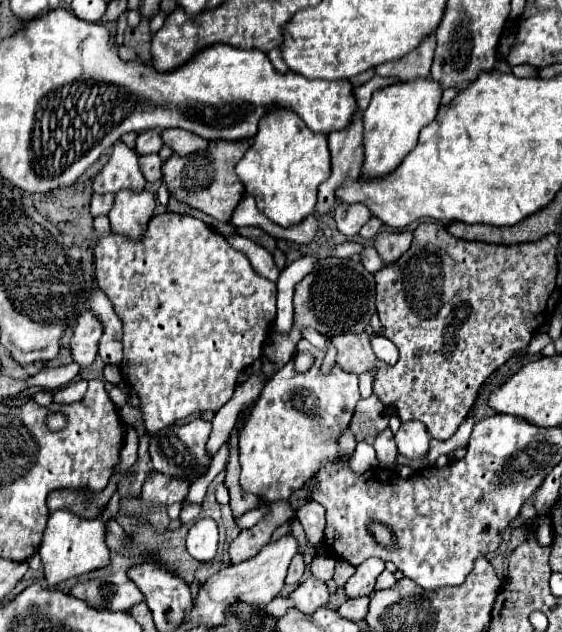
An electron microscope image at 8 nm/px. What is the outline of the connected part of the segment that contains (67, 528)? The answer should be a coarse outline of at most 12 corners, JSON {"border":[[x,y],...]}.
{"border":[[118,490],[103,518],[71,510],[49,516],[39,554],[45,580],[105,568],[105,522],[121,510]]}

